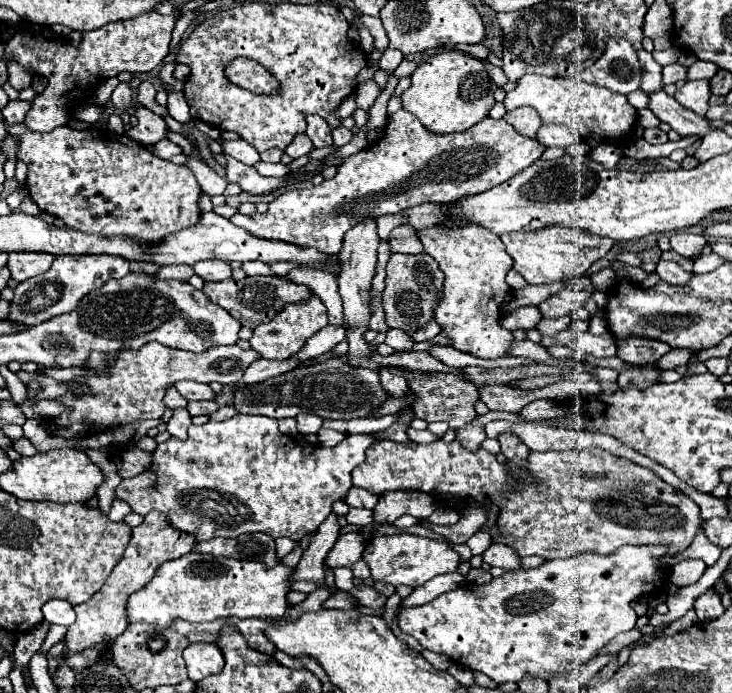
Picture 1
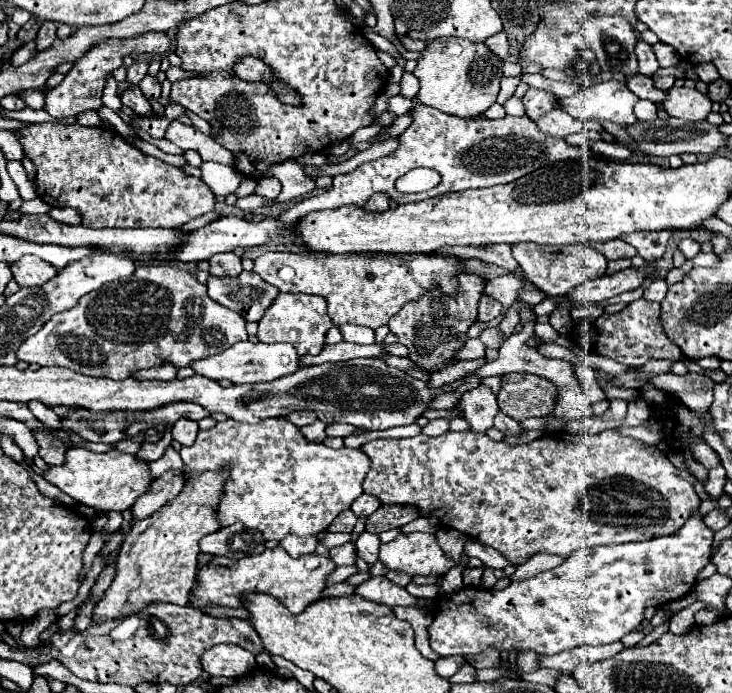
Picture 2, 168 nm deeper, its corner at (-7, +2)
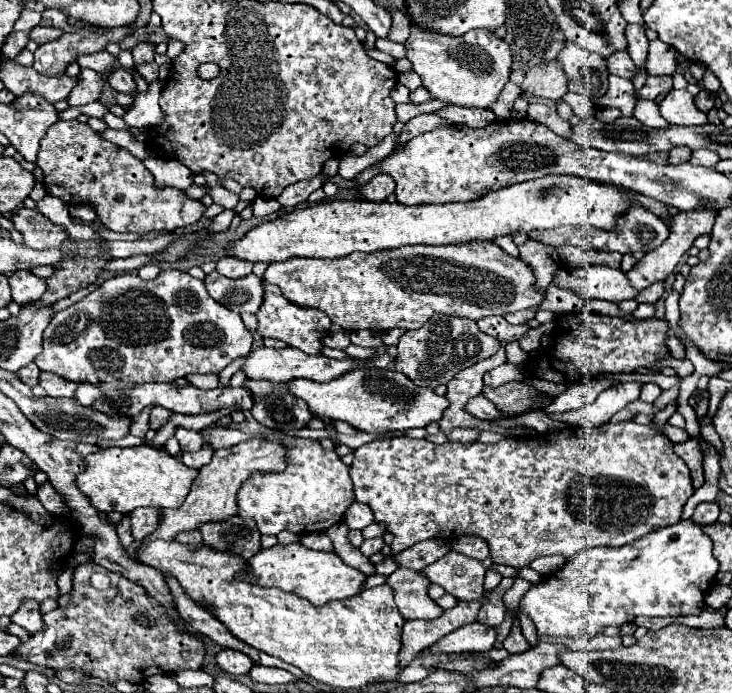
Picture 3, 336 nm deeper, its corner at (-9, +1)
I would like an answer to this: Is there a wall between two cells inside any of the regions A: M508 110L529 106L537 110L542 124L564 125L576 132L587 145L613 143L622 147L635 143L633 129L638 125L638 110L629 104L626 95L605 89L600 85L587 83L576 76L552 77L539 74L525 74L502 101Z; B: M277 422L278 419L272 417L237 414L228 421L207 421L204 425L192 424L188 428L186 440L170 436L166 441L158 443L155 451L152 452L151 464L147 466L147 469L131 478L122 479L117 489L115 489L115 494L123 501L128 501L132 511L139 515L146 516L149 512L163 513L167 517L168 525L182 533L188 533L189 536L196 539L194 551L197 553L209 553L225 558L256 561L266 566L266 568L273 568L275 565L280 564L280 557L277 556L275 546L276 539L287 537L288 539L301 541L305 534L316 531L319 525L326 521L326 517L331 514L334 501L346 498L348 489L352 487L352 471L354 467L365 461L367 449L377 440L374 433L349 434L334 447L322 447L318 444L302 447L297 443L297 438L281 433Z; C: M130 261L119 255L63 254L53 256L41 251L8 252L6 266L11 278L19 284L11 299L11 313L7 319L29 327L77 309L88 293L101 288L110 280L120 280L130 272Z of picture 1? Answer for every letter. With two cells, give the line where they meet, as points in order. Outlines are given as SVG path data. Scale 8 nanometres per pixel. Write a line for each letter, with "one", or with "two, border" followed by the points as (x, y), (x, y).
A: one
B: two, border (275, 539), (267, 532), (257, 531), (243, 533), (235, 538), (215, 537), (196, 542)
C: two, border (55, 256), (47, 270), (35, 276), (30, 276), (19, 283)

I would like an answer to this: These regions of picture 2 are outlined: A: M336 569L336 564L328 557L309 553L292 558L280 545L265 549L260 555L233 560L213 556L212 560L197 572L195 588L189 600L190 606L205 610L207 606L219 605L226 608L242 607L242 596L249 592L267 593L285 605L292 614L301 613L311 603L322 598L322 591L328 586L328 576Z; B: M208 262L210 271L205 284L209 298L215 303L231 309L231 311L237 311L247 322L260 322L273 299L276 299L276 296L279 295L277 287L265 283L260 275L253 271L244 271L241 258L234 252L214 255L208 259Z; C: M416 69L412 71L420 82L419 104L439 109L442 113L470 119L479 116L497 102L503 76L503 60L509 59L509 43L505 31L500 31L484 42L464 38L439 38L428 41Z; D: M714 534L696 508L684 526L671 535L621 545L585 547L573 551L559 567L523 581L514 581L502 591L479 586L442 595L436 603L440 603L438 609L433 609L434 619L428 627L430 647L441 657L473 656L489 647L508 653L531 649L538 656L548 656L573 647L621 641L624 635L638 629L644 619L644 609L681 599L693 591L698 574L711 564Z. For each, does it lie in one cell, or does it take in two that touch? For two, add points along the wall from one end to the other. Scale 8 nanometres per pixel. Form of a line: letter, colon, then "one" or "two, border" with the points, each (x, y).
A: one
B: two, border (243, 270), (234, 276), (209, 275)
C: two, border (483, 43), (493, 52), (502, 60)
D: one

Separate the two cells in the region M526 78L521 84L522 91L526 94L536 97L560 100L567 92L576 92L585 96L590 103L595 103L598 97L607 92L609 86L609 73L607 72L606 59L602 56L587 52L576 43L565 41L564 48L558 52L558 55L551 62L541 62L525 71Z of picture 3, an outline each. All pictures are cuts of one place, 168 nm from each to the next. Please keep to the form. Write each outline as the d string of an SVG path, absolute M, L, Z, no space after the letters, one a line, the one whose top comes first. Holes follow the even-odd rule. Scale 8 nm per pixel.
M565 41L555 59L564 71L568 91L582 94L593 104L607 92L609 73L606 59L602 56Z
M556 59L530 67L525 75L521 88L530 96L558 101L569 92L566 76Z

